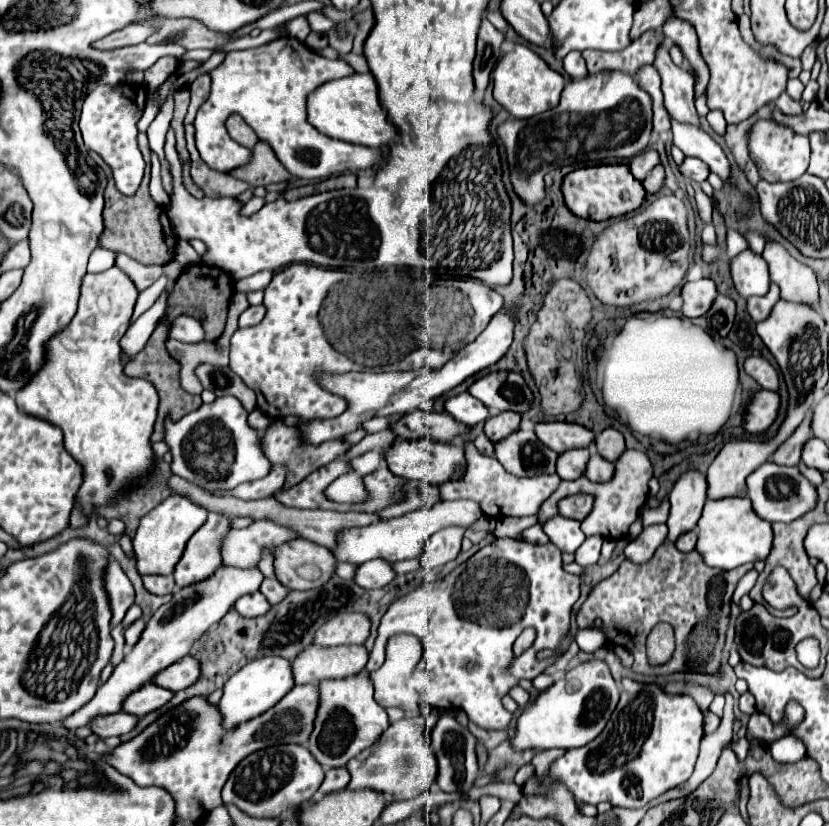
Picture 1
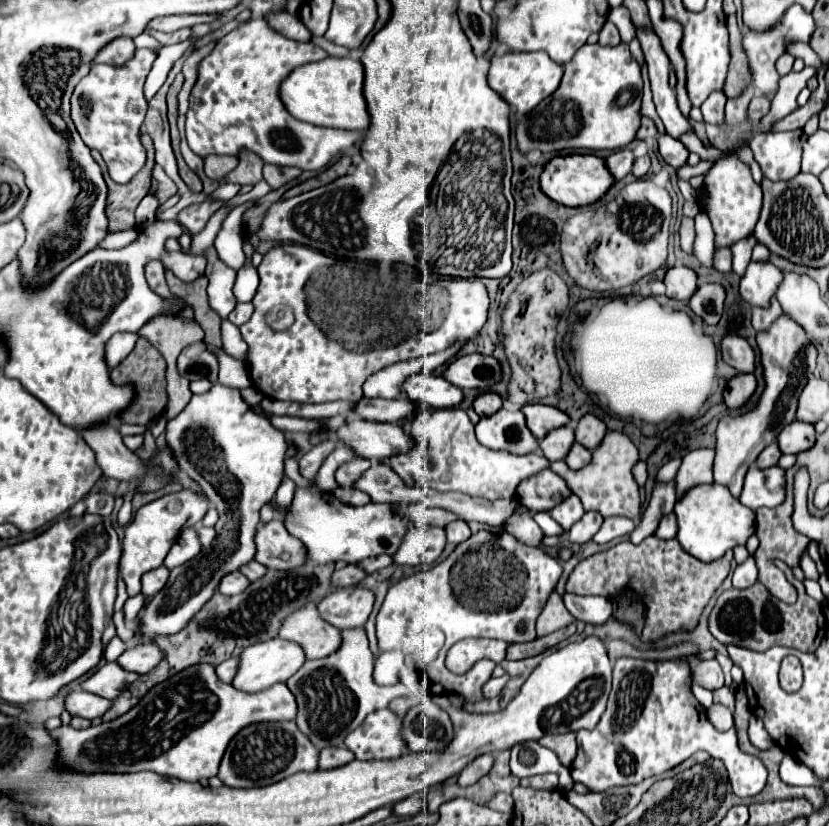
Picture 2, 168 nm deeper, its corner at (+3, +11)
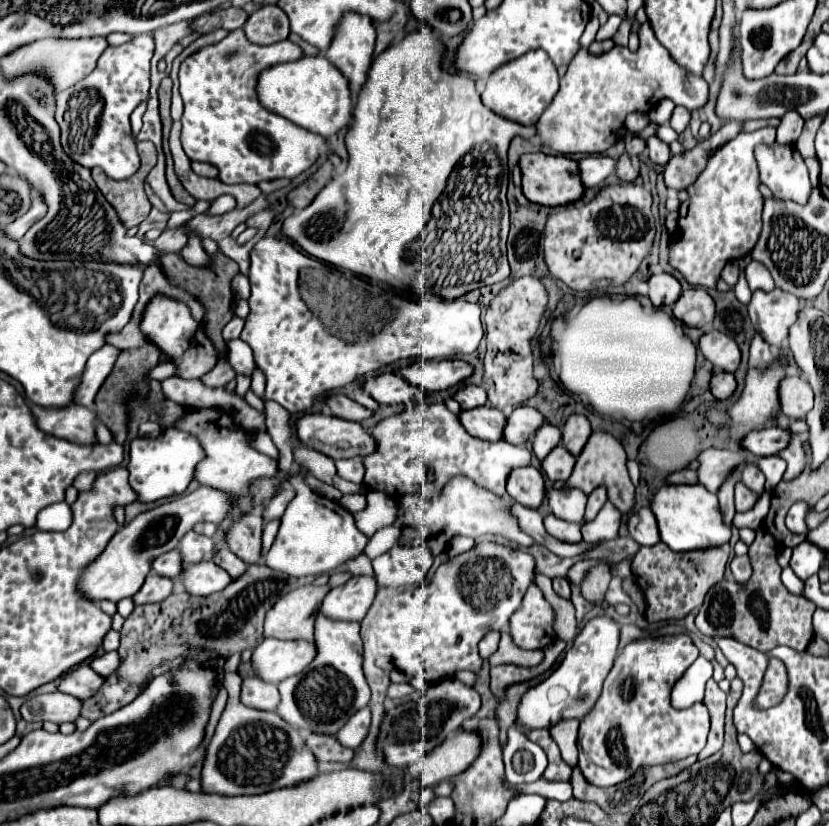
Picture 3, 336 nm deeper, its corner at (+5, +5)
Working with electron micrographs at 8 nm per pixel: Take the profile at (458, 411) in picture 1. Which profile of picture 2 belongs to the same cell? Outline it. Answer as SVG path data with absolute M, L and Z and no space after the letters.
M416 373L402 383L402 391L414 403L426 403L434 409L456 407L462 401L462 391L454 385L448 385L444 377L434 373Z

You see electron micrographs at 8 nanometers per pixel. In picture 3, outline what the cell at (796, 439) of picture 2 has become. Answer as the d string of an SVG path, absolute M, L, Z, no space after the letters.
M782 427L758 429L744 437L742 447L748 449L750 453L754 453L756 457L770 457L770 455L778 455L782 449L786 449L790 445L790 437L792 437L790 429L782 429Z

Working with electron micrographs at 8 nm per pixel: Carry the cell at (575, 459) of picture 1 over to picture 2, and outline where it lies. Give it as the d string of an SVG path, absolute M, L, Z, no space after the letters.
M560 427L550 431L542 439L540 447L548 461L558 461L558 459L564 459L564 453L568 453L572 443L574 443L574 431L570 427Z

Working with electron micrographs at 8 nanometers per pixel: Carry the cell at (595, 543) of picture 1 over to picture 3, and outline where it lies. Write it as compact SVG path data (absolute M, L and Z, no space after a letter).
M598 487L596 491L590 493L588 497L588 505L586 505L586 515L584 515L584 521L590 521L598 515L598 511L604 507L606 503L606 489L604 487Z

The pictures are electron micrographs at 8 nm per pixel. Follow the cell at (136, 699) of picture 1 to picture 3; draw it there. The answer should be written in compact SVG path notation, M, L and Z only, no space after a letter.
M82 663L62 677L62 683L58 689L62 693L74 695L74 697L86 701L86 699L90 699L90 695L94 695L94 691L98 691L98 687L102 687L102 679L104 677L98 675L88 663Z

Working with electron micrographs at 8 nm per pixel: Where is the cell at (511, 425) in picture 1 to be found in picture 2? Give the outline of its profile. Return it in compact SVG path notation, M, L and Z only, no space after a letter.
M482 393L474 399L472 403L474 411L480 415L480 417L486 417L486 415L492 415L496 409L502 407L502 397L498 393Z

